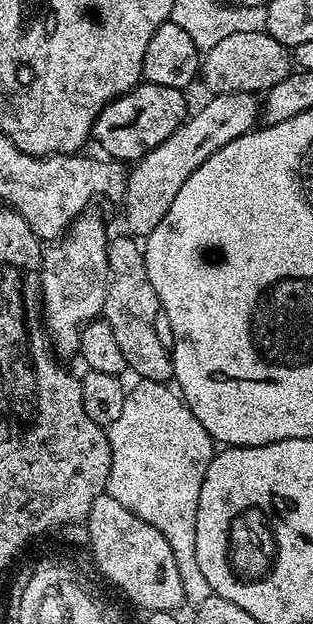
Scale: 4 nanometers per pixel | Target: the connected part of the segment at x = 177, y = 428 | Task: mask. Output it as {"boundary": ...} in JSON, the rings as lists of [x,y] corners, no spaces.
{"boundary":[[[142,380],[135,388],[131,387],[127,391],[124,411],[116,422],[110,424],[108,435],[112,450],[108,494],[116,498],[120,506],[124,506],[132,514],[154,526],[164,538],[168,538],[168,546],[172,546],[172,554],[176,554],[176,566],[180,570],[180,582],[184,582],[186,600],[197,606],[204,602],[204,598],[212,595],[208,578],[204,578],[200,562],[196,562],[196,514],[200,486],[204,482],[210,461],[216,455],[215,441],[211,440],[208,430],[200,426],[200,422],[190,413],[186,401],[173,387],[151,380]]]}

